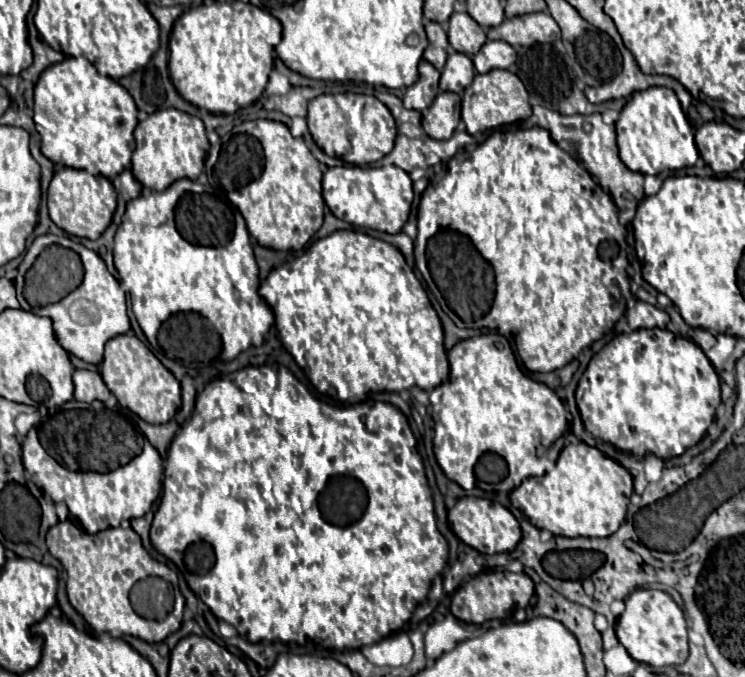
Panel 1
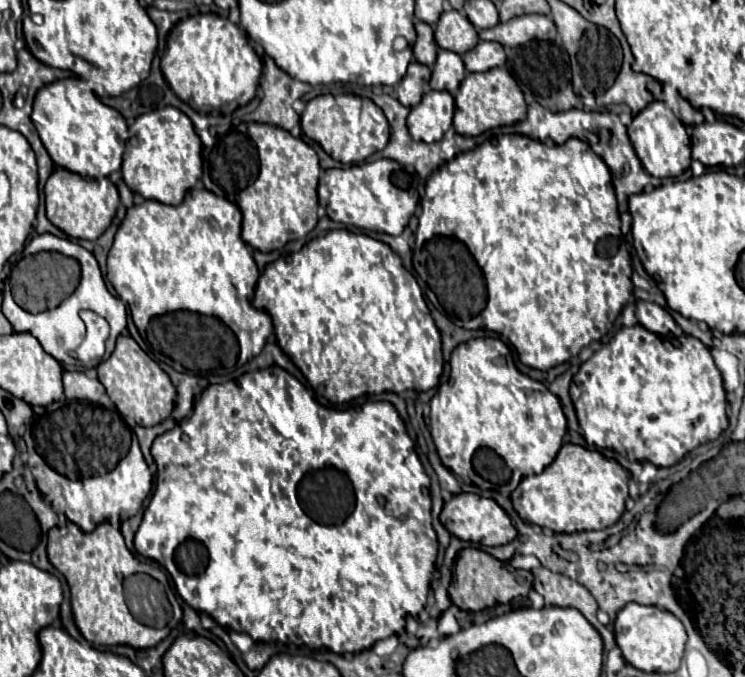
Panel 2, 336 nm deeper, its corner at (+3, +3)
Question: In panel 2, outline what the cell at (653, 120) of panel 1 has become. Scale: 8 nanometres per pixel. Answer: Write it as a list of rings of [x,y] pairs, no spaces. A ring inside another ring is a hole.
[[[661,101],[649,103],[629,125],[629,139],[643,167],[655,177],[679,177],[692,162],[691,139],[685,125]]]

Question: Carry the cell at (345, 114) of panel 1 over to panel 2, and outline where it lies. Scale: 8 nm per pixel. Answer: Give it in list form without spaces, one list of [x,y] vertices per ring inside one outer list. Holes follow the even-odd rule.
[[[325,94],[311,99],[301,113],[303,133],[317,141],[327,155],[341,163],[361,163],[381,151],[389,141],[389,123],[383,111],[368,98],[351,94]]]

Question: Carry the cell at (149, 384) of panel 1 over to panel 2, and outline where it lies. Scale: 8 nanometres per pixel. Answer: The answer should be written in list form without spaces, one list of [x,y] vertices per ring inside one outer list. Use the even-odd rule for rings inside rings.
[[[123,333],[117,337],[115,351],[109,359],[99,363],[97,373],[109,399],[115,403],[119,414],[131,428],[136,425],[157,425],[171,415],[175,403],[175,387],[167,373],[133,341],[131,335]]]

